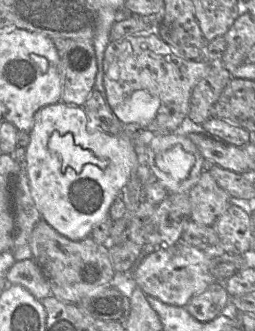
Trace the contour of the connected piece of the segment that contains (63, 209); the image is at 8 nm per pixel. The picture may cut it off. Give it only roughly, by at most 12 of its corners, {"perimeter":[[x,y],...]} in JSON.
{"perimeter":[[59,101],[25,156],[41,218],[90,236],[130,179],[130,136]]}

